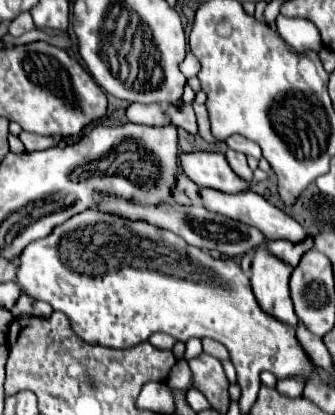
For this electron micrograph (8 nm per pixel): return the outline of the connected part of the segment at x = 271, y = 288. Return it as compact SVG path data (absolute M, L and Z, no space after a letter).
M261 245L255 250L251 265L251 287L261 309L295 327L299 321L289 295L291 271L293 267L273 257L273 253L267 251L267 245Z

